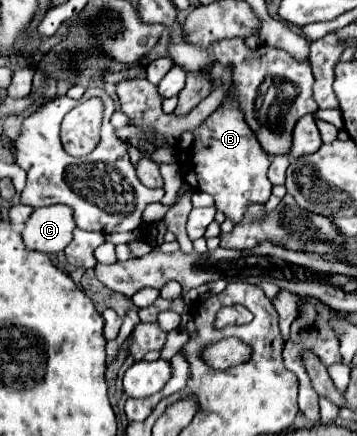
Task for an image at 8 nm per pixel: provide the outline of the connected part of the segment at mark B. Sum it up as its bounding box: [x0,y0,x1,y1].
[175,83,273,223]

